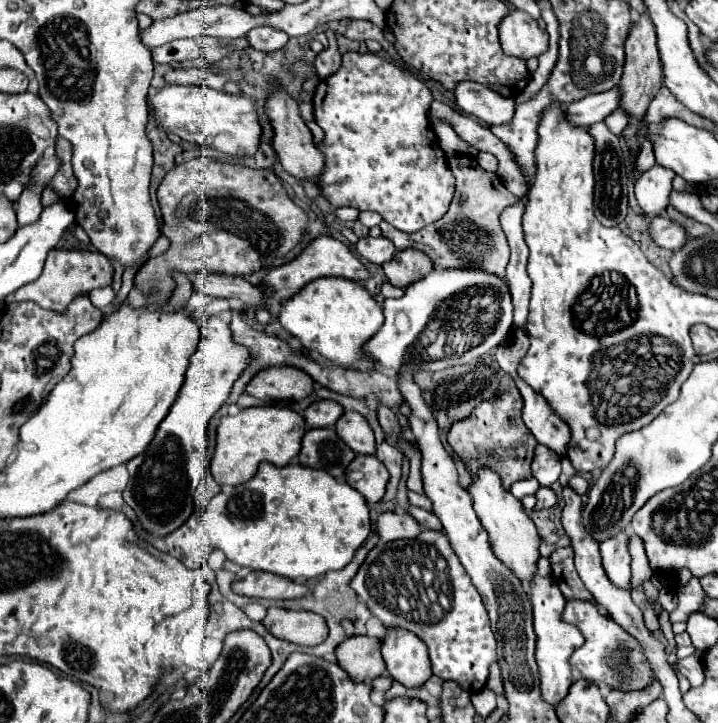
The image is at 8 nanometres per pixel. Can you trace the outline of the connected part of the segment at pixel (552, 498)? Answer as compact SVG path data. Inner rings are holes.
M540 488L536 492L536 498L538 498L538 504L536 508L550 508L558 502L558 496L552 492L552 488Z

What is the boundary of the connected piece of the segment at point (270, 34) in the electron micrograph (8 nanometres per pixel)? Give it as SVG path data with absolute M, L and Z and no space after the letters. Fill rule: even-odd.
M260 26L248 32L248 40L252 44L252 48L256 50L264 50L264 52L272 52L272 50L280 50L286 42L288 42L288 34L270 26Z

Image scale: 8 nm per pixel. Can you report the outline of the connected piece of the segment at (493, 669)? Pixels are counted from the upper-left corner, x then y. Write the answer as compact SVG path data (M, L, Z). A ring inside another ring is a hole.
M492 664L490 666L490 676L488 676L488 682L486 682L486 688L490 688L494 694L504 694L504 686L502 686L502 674L500 674L500 668L498 664Z

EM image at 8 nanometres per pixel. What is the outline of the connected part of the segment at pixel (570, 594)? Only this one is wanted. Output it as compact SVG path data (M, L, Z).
M568 546L568 548L558 548L550 554L550 562L552 562L552 578L556 580L556 584L560 586L562 594L568 598L568 600L588 600L592 602L598 612L602 616L608 616L608 610L604 606L600 606L594 596L586 590L586 586L582 584L576 568L574 568L574 550Z

